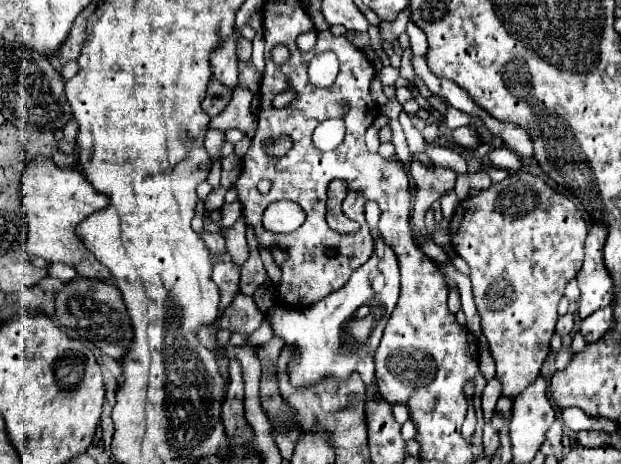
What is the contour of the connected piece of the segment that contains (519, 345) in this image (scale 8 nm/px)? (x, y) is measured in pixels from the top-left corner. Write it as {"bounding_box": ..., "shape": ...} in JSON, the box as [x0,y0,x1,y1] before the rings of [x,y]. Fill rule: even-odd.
{"bounding_box":[450,172,588,398],"shape":[[[518,172],[502,182],[500,190],[488,188],[474,196],[474,212],[462,204],[450,220],[450,244],[456,254],[470,266],[472,294],[482,318],[482,332],[490,342],[492,356],[496,360],[496,378],[502,382],[504,396],[516,398],[526,386],[530,386],[550,352],[550,338],[556,330],[556,308],[564,296],[564,286],[582,268],[584,240],[588,226],[576,212],[574,202],[558,192],[538,194],[530,186],[530,174]]]}

